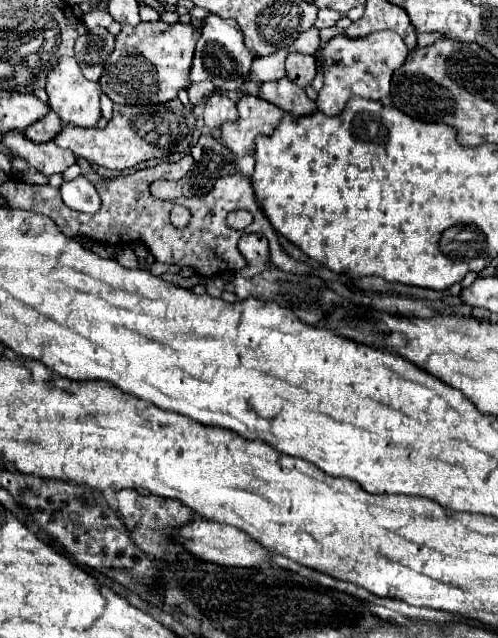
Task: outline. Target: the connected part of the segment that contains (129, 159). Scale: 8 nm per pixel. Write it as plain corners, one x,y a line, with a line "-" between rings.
175,98
167,104
157,106
113,106
113,118
109,120
105,130
85,130
75,126
65,126
59,136
55,136
55,144
59,148
69,148
77,156
87,158
87,162
109,168
109,170
125,170
133,168
141,162
153,158
167,158
173,154
187,154
193,142
195,132
195,116

